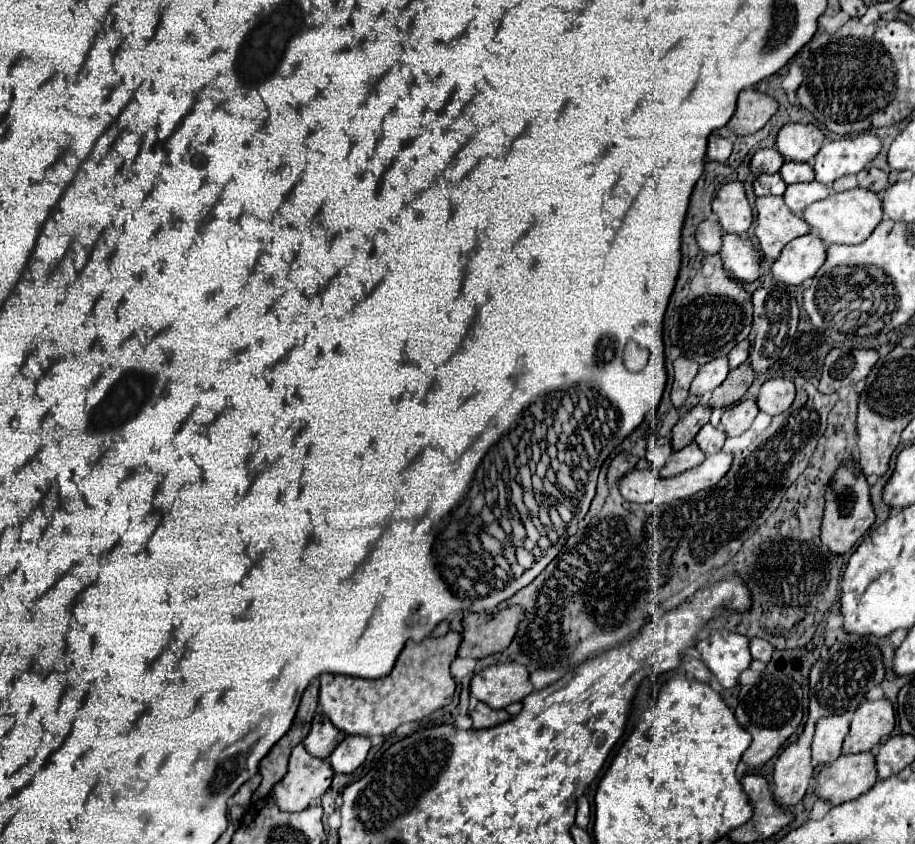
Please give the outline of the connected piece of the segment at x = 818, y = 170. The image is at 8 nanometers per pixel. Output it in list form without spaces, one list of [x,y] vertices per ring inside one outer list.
[[[862,133],[854,137],[828,139],[818,155],[814,157],[816,181],[822,185],[832,185],[836,179],[852,173],[860,173],[882,149],[882,143],[872,133]]]

